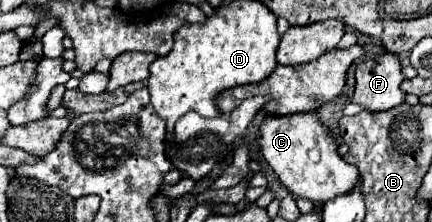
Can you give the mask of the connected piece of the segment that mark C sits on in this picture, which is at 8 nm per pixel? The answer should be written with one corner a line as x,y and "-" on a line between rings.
307,110
305,114
289,114
289,116
267,116
259,128
261,136
261,154
267,164
279,176
279,180
287,186
287,190
295,196
309,198
311,202
325,204
329,198
341,196
351,190
357,182
359,170
353,164
347,164
339,150
337,140
329,134
329,126
319,120
317,110

